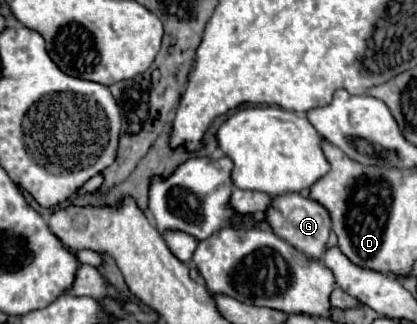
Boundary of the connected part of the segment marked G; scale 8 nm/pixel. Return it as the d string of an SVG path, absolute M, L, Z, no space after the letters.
M301 194L273 196L269 208L265 210L265 220L277 236L281 236L293 248L303 252L307 258L319 260L323 256L331 232L331 220L329 220L329 212L325 212L325 208L321 208L321 204L317 204L315 200L309 200Z

